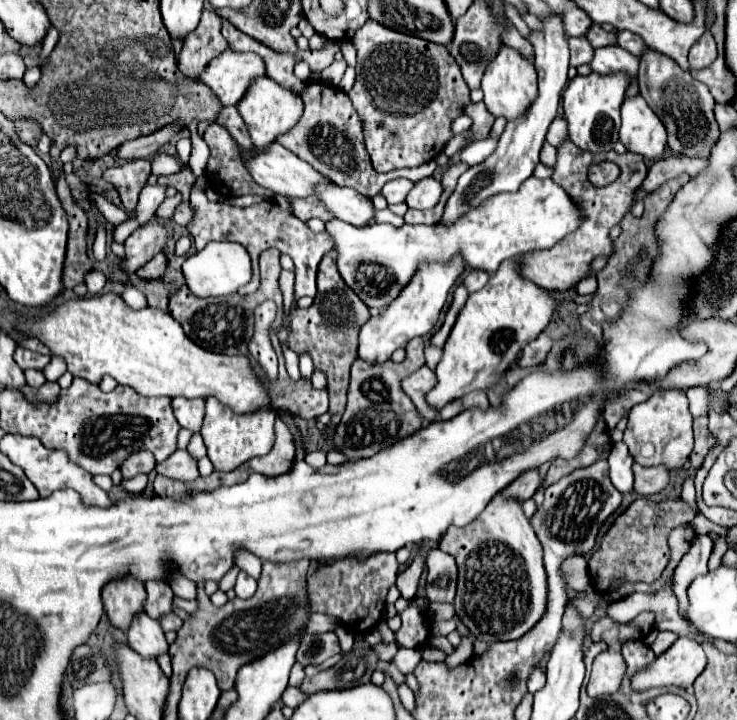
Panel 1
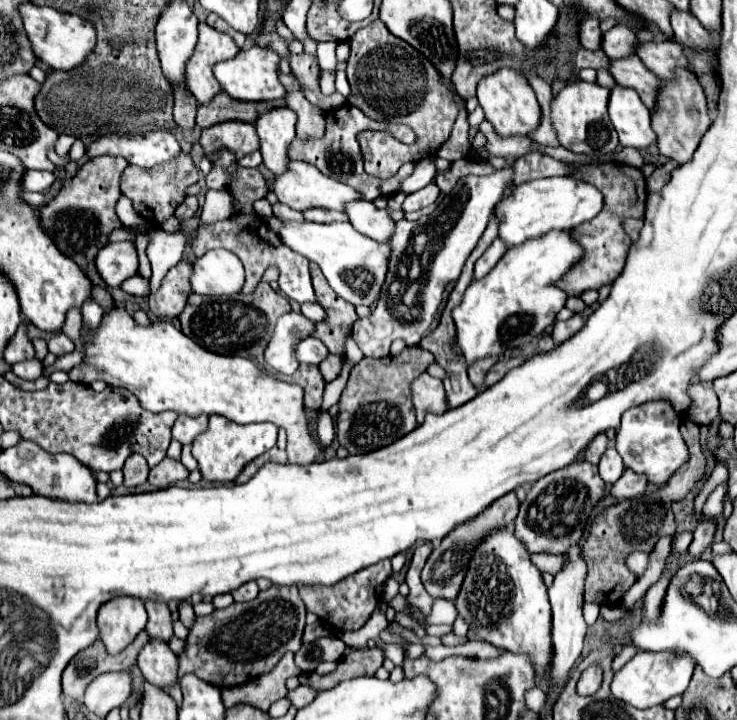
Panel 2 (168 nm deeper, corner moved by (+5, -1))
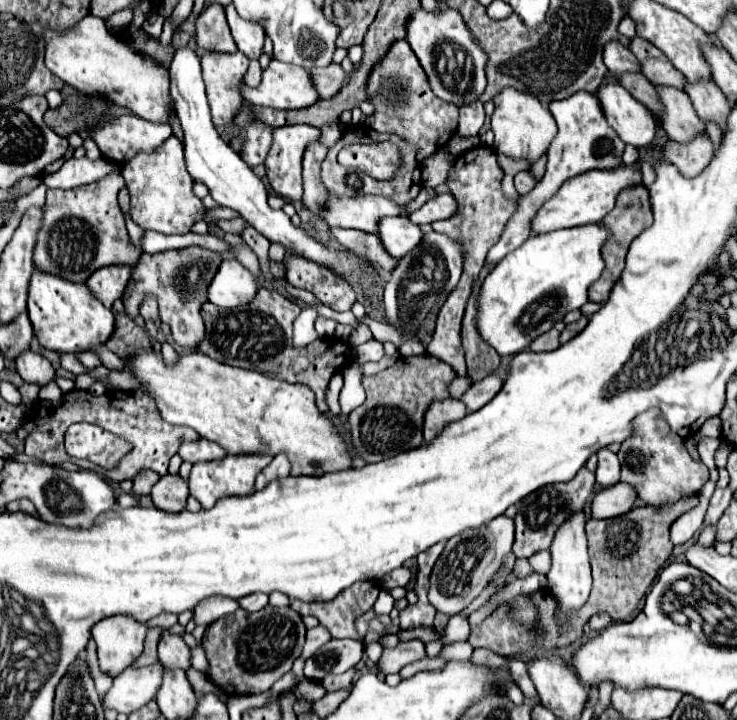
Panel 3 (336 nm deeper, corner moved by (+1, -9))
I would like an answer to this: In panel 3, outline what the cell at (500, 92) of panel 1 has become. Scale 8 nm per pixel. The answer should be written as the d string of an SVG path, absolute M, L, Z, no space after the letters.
M506 87L506 91L502 91L500 95L496 95L492 99L492 103L496 105L494 113L492 113L492 131L494 131L494 149L502 151L504 155L510 155L514 159L530 159L532 163L546 153L550 141L556 135L556 123L554 117L548 109L544 109L540 105L538 99L534 99L532 95L524 95L522 91L516 91L512 87Z

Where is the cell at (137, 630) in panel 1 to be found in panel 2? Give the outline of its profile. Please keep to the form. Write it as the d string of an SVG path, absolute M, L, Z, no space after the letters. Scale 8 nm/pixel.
M150 639L150 643L140 651L138 667L144 679L158 689L166 691L178 681L178 657L166 643L160 643L160 639Z

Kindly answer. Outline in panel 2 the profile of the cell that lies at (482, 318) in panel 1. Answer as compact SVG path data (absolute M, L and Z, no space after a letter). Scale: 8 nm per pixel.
M548 231L546 235L528 239L518 247L506 251L506 255L496 263L496 267L480 281L472 281L464 293L462 303L452 311L456 323L456 341L462 349L466 363L474 363L486 355L502 355L506 349L518 347L520 343L530 341L544 333L556 319L556 313L566 305L568 295L556 285L580 259L584 257L584 247L572 237L572 231Z

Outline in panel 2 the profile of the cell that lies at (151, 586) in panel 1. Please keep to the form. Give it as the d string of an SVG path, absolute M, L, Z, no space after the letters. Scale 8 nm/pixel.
M146 603L146 611L148 611L146 631L150 633L150 637L156 637L168 643L174 635L168 607L164 603Z

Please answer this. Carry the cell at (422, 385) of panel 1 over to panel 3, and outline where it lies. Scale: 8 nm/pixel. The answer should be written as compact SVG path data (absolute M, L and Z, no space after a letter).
M458 399L434 401L424 415L424 441L430 443L434 439L434 435L440 431L440 427L444 427L446 423L458 421L464 415L466 415L466 407Z

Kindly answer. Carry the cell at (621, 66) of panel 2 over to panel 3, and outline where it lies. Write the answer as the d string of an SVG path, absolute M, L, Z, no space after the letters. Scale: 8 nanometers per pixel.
M656 85L656 93L662 103L660 127L666 131L670 139L686 143L696 133L706 129L706 123L698 119L690 103L690 97L684 91L668 85Z

